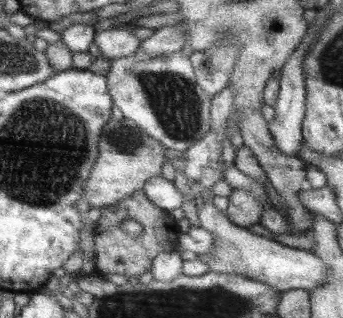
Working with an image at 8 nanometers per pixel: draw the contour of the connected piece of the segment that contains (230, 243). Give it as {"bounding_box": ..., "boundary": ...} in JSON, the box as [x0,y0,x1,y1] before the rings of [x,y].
{"bounding_box":[197,197,327,292],"boundary":[[[206,197],[203,198],[203,206],[197,211],[199,227],[211,232],[215,240],[213,251],[204,254],[208,258],[206,264],[210,271],[245,276],[266,283],[280,292],[296,289],[310,292],[327,280],[327,272],[322,260],[312,251],[290,248],[278,241],[250,233],[244,227],[230,222],[226,217]]]}

